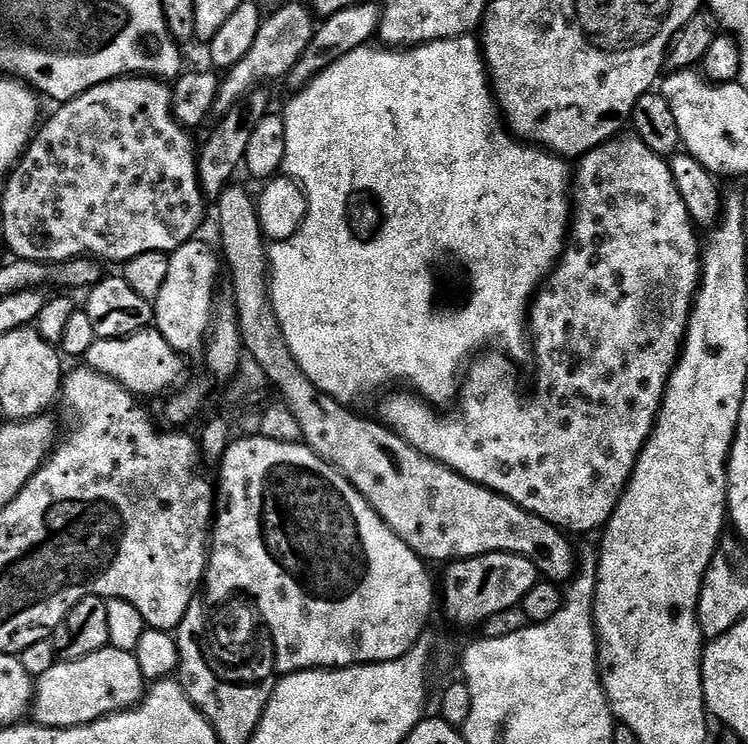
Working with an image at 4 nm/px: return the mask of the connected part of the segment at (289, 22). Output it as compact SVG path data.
M304 2L284 4L273 16L265 15L260 21L258 38L254 38L254 46L250 46L246 58L242 58L242 62L238 62L233 68L227 69L226 75L221 79L220 89L212 107L213 113L229 112L237 100L244 99L253 90L264 86L260 84L266 83L267 80L283 81L294 62L302 58L306 46L310 46L317 27L312 9Z

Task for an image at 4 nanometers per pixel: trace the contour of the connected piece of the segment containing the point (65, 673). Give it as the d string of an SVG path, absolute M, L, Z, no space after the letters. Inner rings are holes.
M109 646L86 658L57 660L46 674L35 677L30 716L42 728L77 728L135 708L145 691L136 653Z

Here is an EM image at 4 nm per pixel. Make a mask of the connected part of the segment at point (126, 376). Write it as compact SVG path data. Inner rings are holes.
M149 326L122 338L96 340L94 346L86 350L82 360L87 367L118 382L118 386L122 386L133 396L145 398L144 396L160 396L168 391L171 393L177 387L175 384L180 376L182 358L172 349L170 342L166 342L159 328Z

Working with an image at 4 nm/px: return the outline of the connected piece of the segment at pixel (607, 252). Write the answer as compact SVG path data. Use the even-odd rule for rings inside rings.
M624 134L619 138L613 138L606 144L599 144L594 150L590 150L585 156L579 157L577 168L574 168L574 175L570 180L570 231L564 246L564 254L560 257L559 264L552 269L548 274L548 279L540 285L535 296L530 301L530 311L526 321L527 331L530 333L530 352L532 348L532 356L536 359L536 381L532 384L532 401L523 400L520 397L520 388L516 385L516 372L512 369L512 364L507 360L509 357L504 354L496 354L500 356L484 356L471 361L472 369L468 372L468 377L463 380L458 388L458 401L460 400L460 416L436 416L437 409L426 403L419 395L411 394L412 396L388 396L380 404L380 416L378 415L379 423L385 428L389 428L391 432L396 432L410 446L414 446L414 450L418 450L422 455L428 456L432 460L437 460L440 464L444 464L450 470L454 470L462 478L466 478L470 482L474 482L483 488L489 488L490 491L496 492L500 496L505 496L510 502L514 502L518 506L522 506L522 510L526 510L530 514L534 514L538 518L542 518L546 522L550 522L555 528L563 530L565 533L573 534L572 532L596 532L607 525L609 518L614 514L614 510L618 506L618 502L622 498L622 494L626 490L626 486L632 477L634 466L638 462L638 458L644 449L644 443L650 438L652 427L656 425L656 416L660 413L660 403L664 400L664 391L668 385L668 379L674 369L676 369L676 361L680 359L680 350L684 347L684 335L688 332L688 316L692 312L692 303L696 301L696 290L700 286L700 269L702 267L702 244L696 235L697 229L694 227L690 214L686 210L686 202L682 202L682 194L678 194L678 186L674 186L674 178L672 172L668 168L668 160L665 157L654 154L654 150L650 150L650 146L646 146L646 142L642 142L635 134Z

